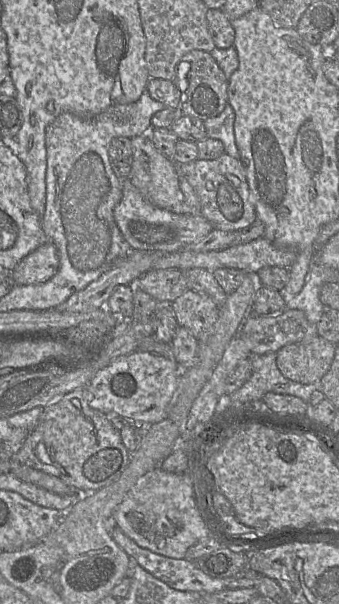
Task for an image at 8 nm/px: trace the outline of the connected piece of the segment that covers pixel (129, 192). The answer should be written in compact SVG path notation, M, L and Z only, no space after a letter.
M179 173L179 187L186 203L191 207L191 214L177 214L159 208L148 202L130 183L122 180L122 198L114 208L114 218L123 237L133 250L156 250L177 252L189 244L201 240L212 229L212 224L201 215L199 199L187 179Z

